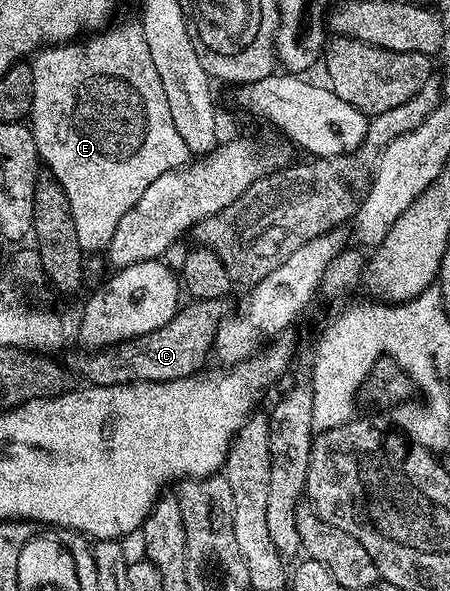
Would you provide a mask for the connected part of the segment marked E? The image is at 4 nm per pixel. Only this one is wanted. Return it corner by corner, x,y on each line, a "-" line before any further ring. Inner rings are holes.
136,23
115,25
71,43
45,47
39,50
30,61
34,75
34,99
30,114
30,128
36,140
36,151
40,155
41,162
46,166
47,172
55,177
56,182
66,191
66,199
70,199
70,211
74,215
74,231
78,235
81,249
85,251
103,250
114,235
122,215
126,215
126,211
130,211
130,207
134,207
134,203
138,203
138,199
142,199
146,187
150,187
150,183
154,183
154,179
158,179
158,175
166,175
170,170
178,169
190,161
188,147
183,142
181,135
178,135
178,130
174,127
174,122
170,117
169,104
166,103
166,92
162,89
157,68
154,67
154,62
150,59
150,49
146,45
146,39
143,38
143,31

